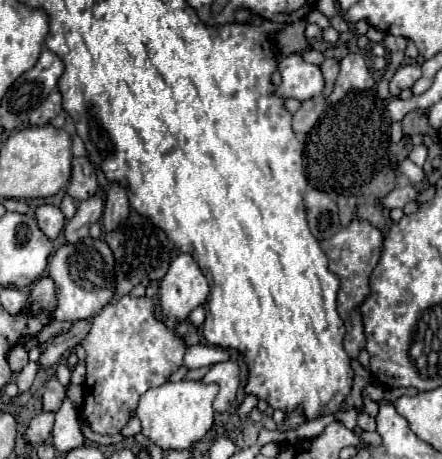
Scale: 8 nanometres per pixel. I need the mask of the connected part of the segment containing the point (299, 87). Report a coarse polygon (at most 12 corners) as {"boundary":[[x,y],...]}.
{"boundary":[[299,53],[279,61],[281,97],[313,99],[323,89],[317,65]]}

